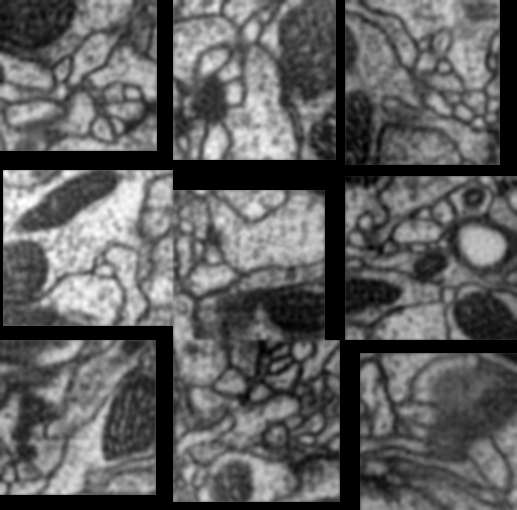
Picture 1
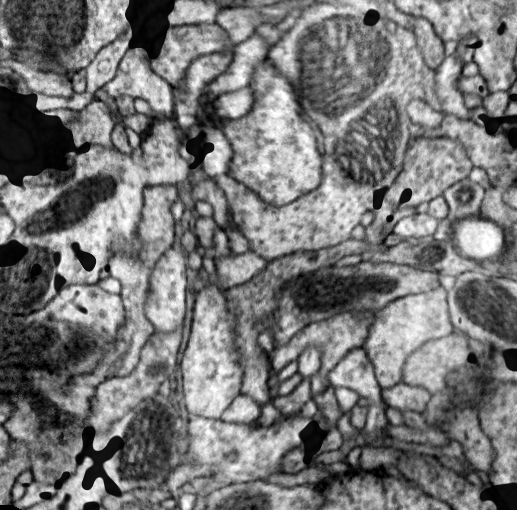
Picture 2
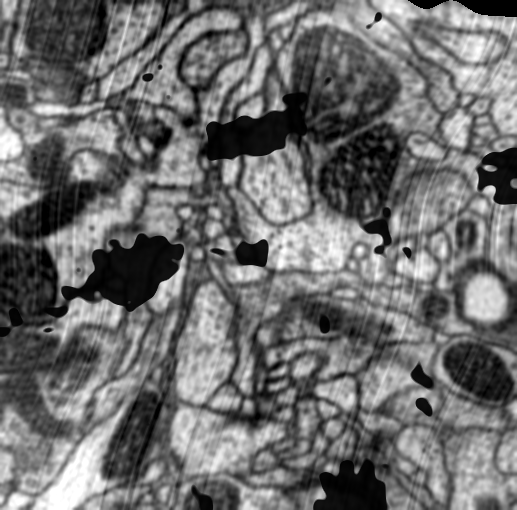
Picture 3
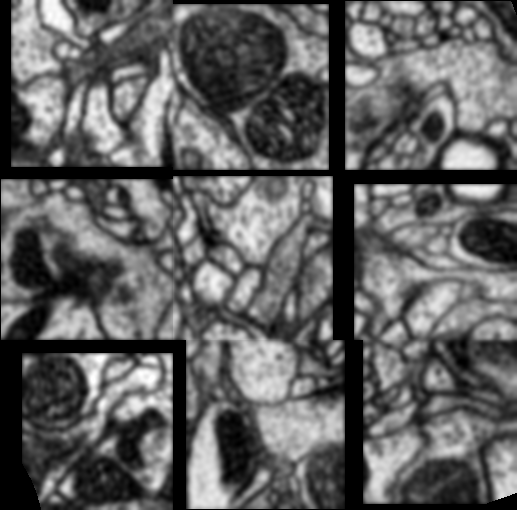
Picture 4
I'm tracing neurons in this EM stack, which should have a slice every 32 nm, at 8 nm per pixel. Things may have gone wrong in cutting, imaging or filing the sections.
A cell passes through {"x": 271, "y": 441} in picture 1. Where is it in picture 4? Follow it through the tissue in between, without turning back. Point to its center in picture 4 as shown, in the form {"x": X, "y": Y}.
{"x": 370, "y": 414}

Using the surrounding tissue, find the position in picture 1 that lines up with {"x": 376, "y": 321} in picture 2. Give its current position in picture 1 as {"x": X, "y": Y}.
{"x": 378, "y": 330}

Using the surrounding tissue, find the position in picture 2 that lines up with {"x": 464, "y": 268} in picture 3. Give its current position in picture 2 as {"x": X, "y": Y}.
{"x": 460, "y": 220}

